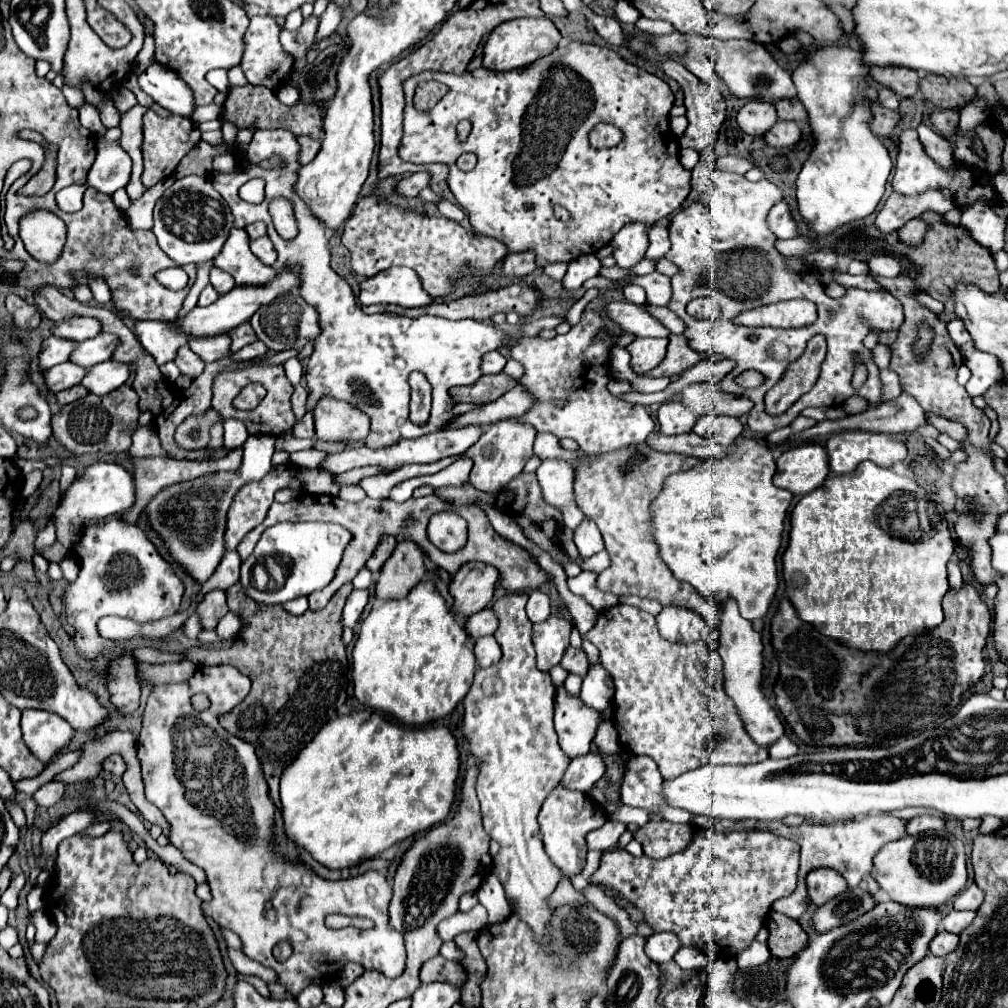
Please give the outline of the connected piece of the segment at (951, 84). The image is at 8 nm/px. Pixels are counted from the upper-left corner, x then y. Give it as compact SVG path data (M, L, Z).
M932 73L920 79L920 91L924 99L936 105L938 109L962 109L976 95L976 87L972 91L972 85L964 77L944 77L944 75L932 75Z

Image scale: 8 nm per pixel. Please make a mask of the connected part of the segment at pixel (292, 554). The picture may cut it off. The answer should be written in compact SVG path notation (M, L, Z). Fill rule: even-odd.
M276 523L274 527L266 529L262 533L254 553L246 561L242 561L240 585L250 599L254 599L256 603L264 603L264 605L286 603L290 599L310 595L312 591L318 591L332 581L336 567L342 559L342 551L344 551L348 541L350 541L350 533L344 527L334 525L334 523ZM266 557L274 557L278 561L282 559L282 563L284 563L286 581L280 589L260 591L254 585L252 571L258 563L264 563Z

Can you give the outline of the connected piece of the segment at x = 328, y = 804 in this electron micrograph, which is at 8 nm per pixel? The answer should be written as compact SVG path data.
M356 711L336 717L298 753L280 779L284 829L286 835L310 851L318 863L330 869L350 867L446 821L456 799L458 775L460 751L456 737L446 727L398 727L376 711Z

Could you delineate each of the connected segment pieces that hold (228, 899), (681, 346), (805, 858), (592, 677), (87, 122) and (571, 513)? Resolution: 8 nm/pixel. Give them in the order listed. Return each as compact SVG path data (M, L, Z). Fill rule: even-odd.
M218 665L218 667L200 667L188 681L184 683L170 683L170 685L156 685L154 691L150 693L148 697L148 703L146 703L146 711L144 711L144 723L142 723L142 731L140 731L140 737L138 737L138 759L140 759L140 767L142 767L142 781L144 781L144 787L146 787L146 799L150 803L154 803L162 815L166 817L168 825L170 825L170 843L182 851L182 855L204 869L206 877L208 877L208 883L210 883L210 889L212 889L212 901L208 903L202 903L202 911L206 917L212 917L218 925L226 927L226 929L232 929L240 941L242 941L242 951L252 959L252 961L258 961L260 965L264 967L270 967L276 975L278 975L278 983L284 985L294 997L298 997L298 993L302 989L306 989L310 985L312 979L316 977L336 977L346 963L358 963L362 965L364 969L376 969L376 971L382 971L384 975L400 975L402 973L402 967L404 967L404 961L406 961L406 951L402 947L402 935L398 935L398 931L394 933L392 927L388 925L388 903L392 899L392 887L388 883L388 879L384 875L380 875L378 871L366 871L364 875L358 875L354 879L342 879L342 881L328 881L328 879L322 879L318 877L312 869L304 867L304 865L298 865L298 863L292 863L288 857L284 857L282 853L276 851L274 847L274 827L276 827L276 821L274 821L274 803L270 801L268 797L268 787L266 787L266 779L262 775L262 769L260 769L260 763L258 763L258 757L254 753L254 747L250 747L250 743L230 735L228 731L222 731L222 727L218 727L218 715L222 711L230 711L234 709L250 691L250 679L246 675L242 675L236 667L232 665ZM194 693L206 693L208 699L210 699L210 709L208 711L194 711L192 705L190 705L190 697ZM332 913L338 913L338 915L348 915L348 917L368 917L376 923L374 929L370 931L360 931L360 929L354 929L354 927L346 927L346 929L338 929L338 931L332 931L324 925L324 919L326 915L332 915ZM280 941L288 941L292 945L292 955L284 961L284 963L278 963L274 957L272 957L272 949L274 945L278 945Z
M670 335L668 339L670 339L670 343L668 343L668 353L666 353L664 361L656 369L646 373L646 375L652 375L652 377L672 377L672 375L676 375L680 371L686 371L686 369L694 367L702 359L712 359L712 361L722 361L724 359L720 353L710 355L710 353L694 351L688 345L688 339L684 335Z
M878 813L878 815L868 815L862 819L854 819L854 821L846 821L846 823L836 823L836 825L810 825L810 823L802 823L798 827L786 827L782 821L772 821L772 823L764 823L764 821L744 821L742 829L760 829L760 831L774 831L780 837L792 839L800 845L800 873L798 873L798 887L792 895L778 899L772 903L772 911L784 913L796 921L800 921L800 917L808 911L810 907L810 897L806 891L806 875L814 869L820 867L830 867L834 871L838 871L850 887L856 887L862 877L866 877L872 871L872 859L874 855L890 841L898 841L906 835L904 831L906 821L892 817L888 813Z
M596 663L596 667L592 667L586 679L582 681L580 697L588 707L604 711L608 705L612 705L612 695L614 695L614 685L610 683L606 671L602 671L602 665Z
M84 103L80 109L80 123L92 133L92 135L104 135L106 133L106 127L102 125L100 121L100 113L98 113L98 107L94 107L92 103Z
M550 459L550 461L542 461L536 475L538 475L540 487L542 487L544 499L562 509L566 527L574 531L582 523L584 515L576 509L576 503L572 497L572 485L574 485L572 471L574 469L570 467L568 461Z

